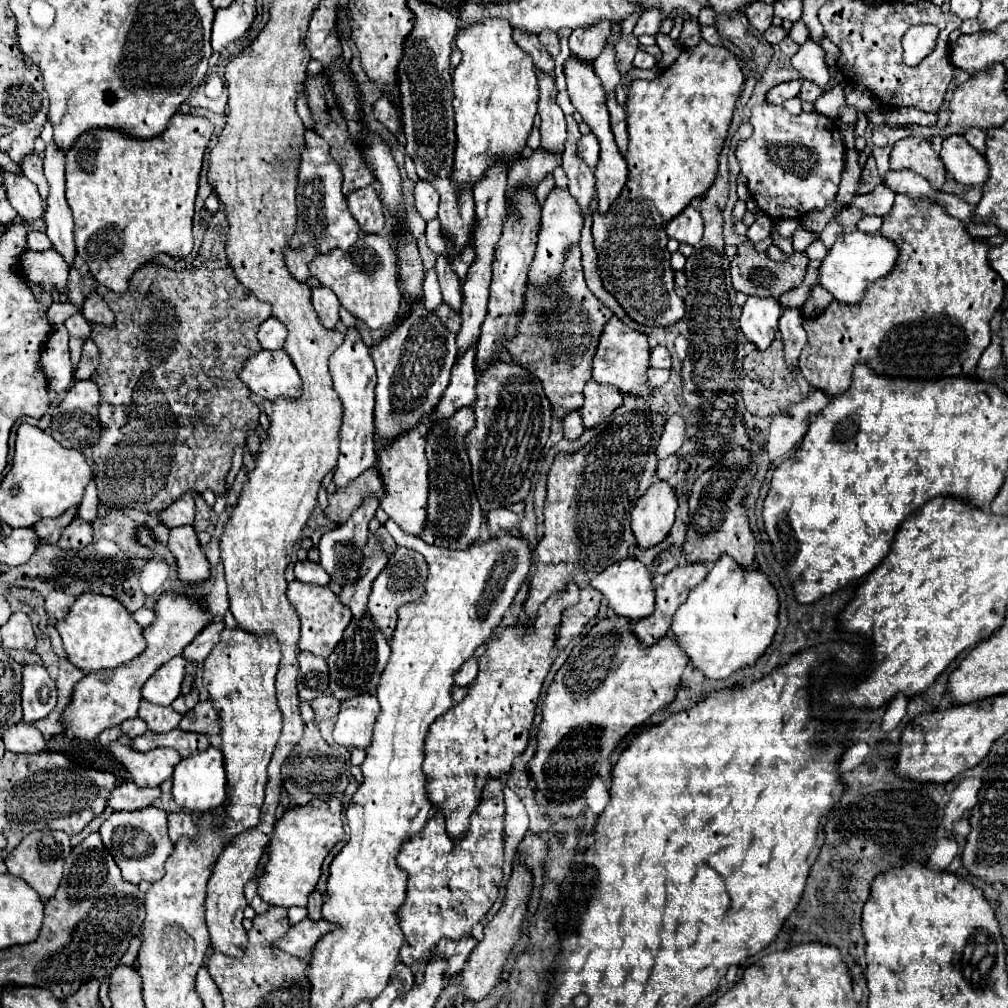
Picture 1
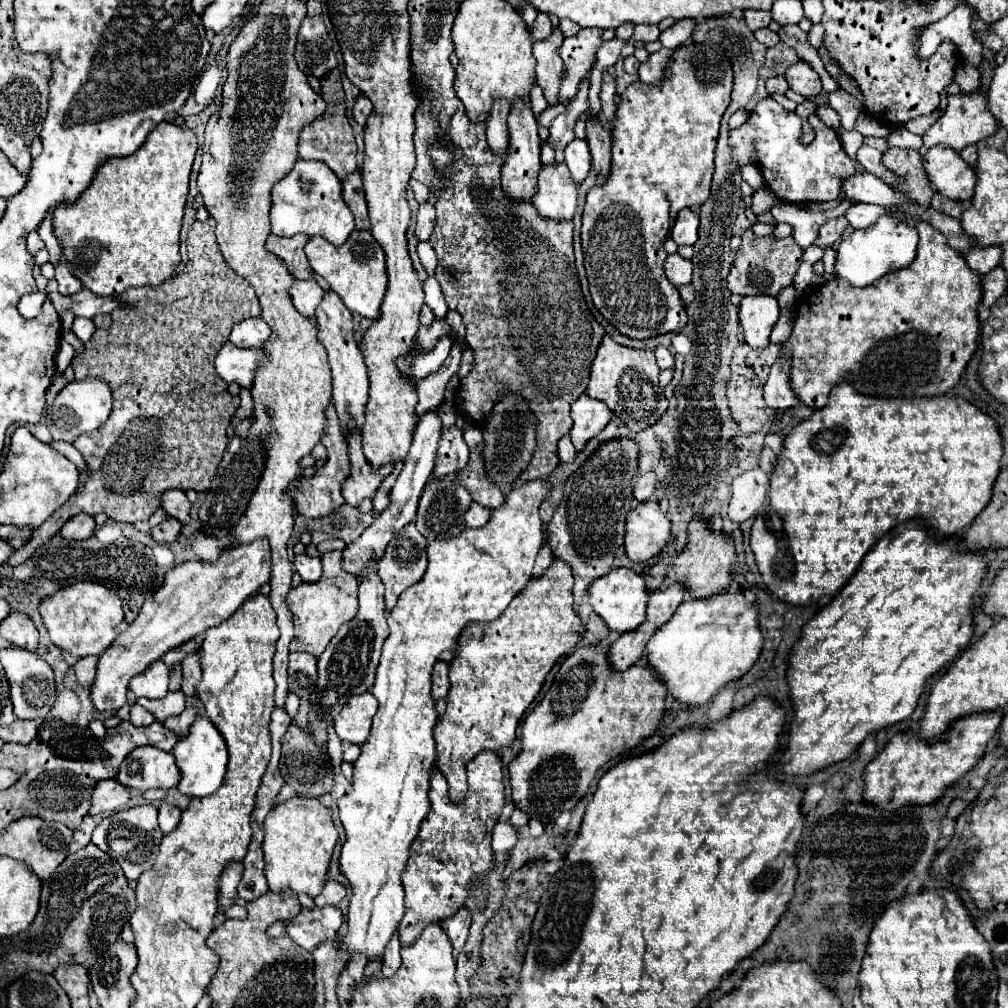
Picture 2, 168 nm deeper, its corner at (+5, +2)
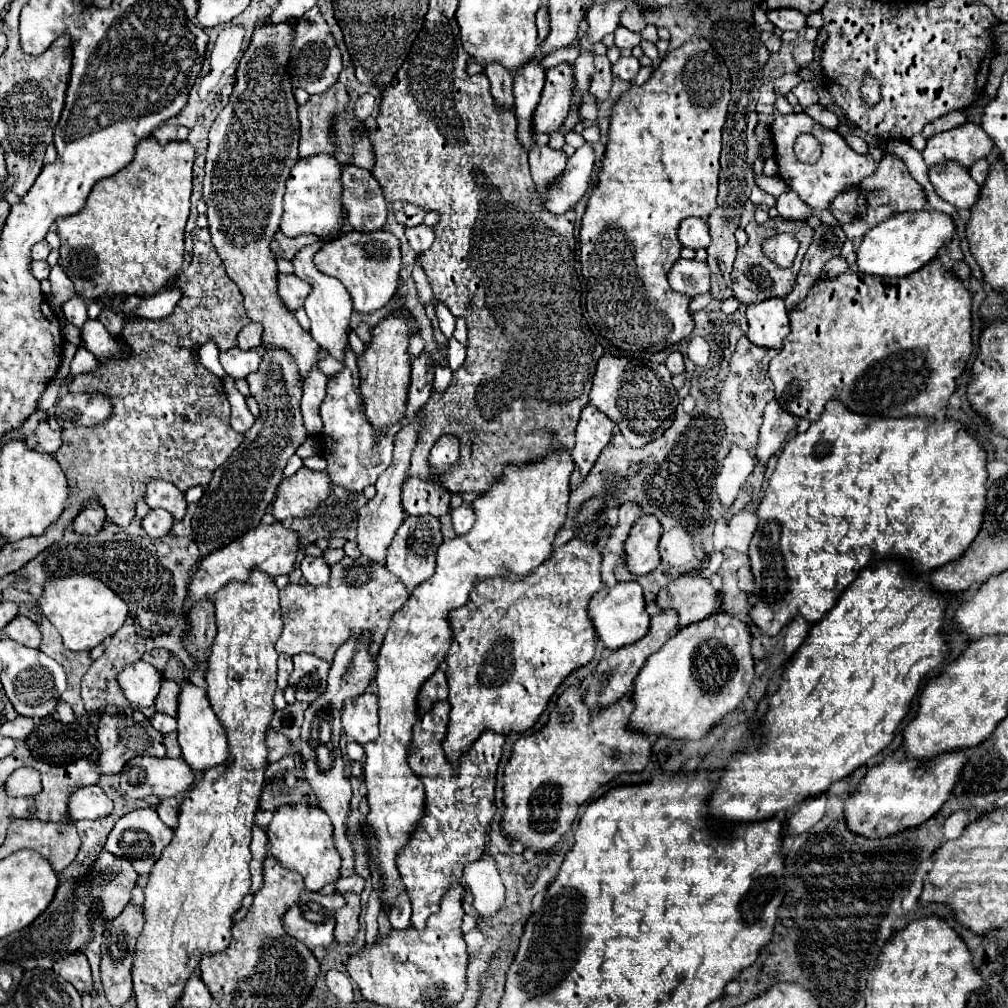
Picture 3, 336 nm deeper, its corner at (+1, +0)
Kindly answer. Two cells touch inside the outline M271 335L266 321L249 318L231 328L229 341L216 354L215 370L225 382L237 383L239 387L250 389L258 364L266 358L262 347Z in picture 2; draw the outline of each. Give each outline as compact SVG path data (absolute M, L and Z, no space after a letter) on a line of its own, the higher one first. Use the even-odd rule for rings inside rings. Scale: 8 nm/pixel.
M259 316L240 321L233 326L229 335L229 342L242 349L262 348L270 335L271 328Z
M227 341L216 354L215 370L225 382L250 389L258 364L266 358L262 348L242 349Z

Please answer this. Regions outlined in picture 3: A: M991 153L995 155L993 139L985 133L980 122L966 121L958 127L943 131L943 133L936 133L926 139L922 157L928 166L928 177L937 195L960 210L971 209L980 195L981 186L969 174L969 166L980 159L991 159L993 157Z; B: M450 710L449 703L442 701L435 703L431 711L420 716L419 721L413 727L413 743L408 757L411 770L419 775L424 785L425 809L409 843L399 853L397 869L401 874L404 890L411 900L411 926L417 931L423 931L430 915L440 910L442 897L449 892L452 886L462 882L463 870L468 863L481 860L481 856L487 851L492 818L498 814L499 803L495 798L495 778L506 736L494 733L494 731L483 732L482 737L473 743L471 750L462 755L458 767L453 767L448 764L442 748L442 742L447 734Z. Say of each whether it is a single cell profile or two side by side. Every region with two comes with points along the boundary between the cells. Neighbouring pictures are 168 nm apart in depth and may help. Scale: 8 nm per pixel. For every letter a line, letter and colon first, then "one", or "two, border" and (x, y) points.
A: two, border (928, 168), (933, 164), (948, 159), (958, 161), (967, 168)
B: one

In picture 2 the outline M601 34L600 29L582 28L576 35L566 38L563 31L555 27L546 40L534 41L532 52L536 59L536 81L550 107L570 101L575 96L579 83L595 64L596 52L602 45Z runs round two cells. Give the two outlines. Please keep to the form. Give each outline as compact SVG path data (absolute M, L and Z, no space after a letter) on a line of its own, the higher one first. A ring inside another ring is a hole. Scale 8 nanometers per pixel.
M555 27L546 40L534 41L533 56L536 59L536 81L543 89L543 95L550 107L558 101L559 87L562 81L563 61L559 51L566 39L563 31Z
M582 28L576 35L564 39L559 51L563 71L557 103L570 101L583 77L592 70L596 52L602 45L601 34L600 29Z

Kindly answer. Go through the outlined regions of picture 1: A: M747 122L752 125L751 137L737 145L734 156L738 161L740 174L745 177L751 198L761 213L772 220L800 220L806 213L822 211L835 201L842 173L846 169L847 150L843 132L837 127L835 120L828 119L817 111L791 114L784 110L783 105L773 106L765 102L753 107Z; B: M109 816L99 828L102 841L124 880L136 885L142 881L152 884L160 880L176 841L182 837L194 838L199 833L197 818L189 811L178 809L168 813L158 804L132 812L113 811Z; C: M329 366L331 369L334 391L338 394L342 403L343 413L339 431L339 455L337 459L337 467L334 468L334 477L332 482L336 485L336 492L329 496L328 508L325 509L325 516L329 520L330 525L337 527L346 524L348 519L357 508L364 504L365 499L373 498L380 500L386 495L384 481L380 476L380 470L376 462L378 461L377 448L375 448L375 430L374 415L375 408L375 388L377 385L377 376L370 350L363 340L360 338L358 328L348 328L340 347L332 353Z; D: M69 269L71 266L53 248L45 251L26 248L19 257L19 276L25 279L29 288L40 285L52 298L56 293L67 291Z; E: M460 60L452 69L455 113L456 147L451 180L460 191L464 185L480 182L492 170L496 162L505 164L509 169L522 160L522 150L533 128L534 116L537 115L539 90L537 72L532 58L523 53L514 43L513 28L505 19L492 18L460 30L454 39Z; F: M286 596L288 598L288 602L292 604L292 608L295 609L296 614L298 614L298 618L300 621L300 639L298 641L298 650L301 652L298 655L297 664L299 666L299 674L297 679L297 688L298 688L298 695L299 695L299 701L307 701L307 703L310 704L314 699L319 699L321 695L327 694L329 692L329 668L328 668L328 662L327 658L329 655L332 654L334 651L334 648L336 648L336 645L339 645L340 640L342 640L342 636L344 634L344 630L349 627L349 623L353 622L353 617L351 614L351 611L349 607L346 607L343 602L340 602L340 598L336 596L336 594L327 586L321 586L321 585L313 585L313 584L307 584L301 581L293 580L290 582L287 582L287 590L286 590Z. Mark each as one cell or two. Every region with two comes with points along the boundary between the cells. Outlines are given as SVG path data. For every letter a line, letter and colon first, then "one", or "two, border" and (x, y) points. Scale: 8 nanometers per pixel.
A: one
B: two, border (169, 813), (167, 815), (167, 836), (174, 844)
C: two, border (375, 465), (364, 470), (345, 487), (337, 488)
D: one
E: one
F: two, border (300, 651), (309, 651), (326, 658)

